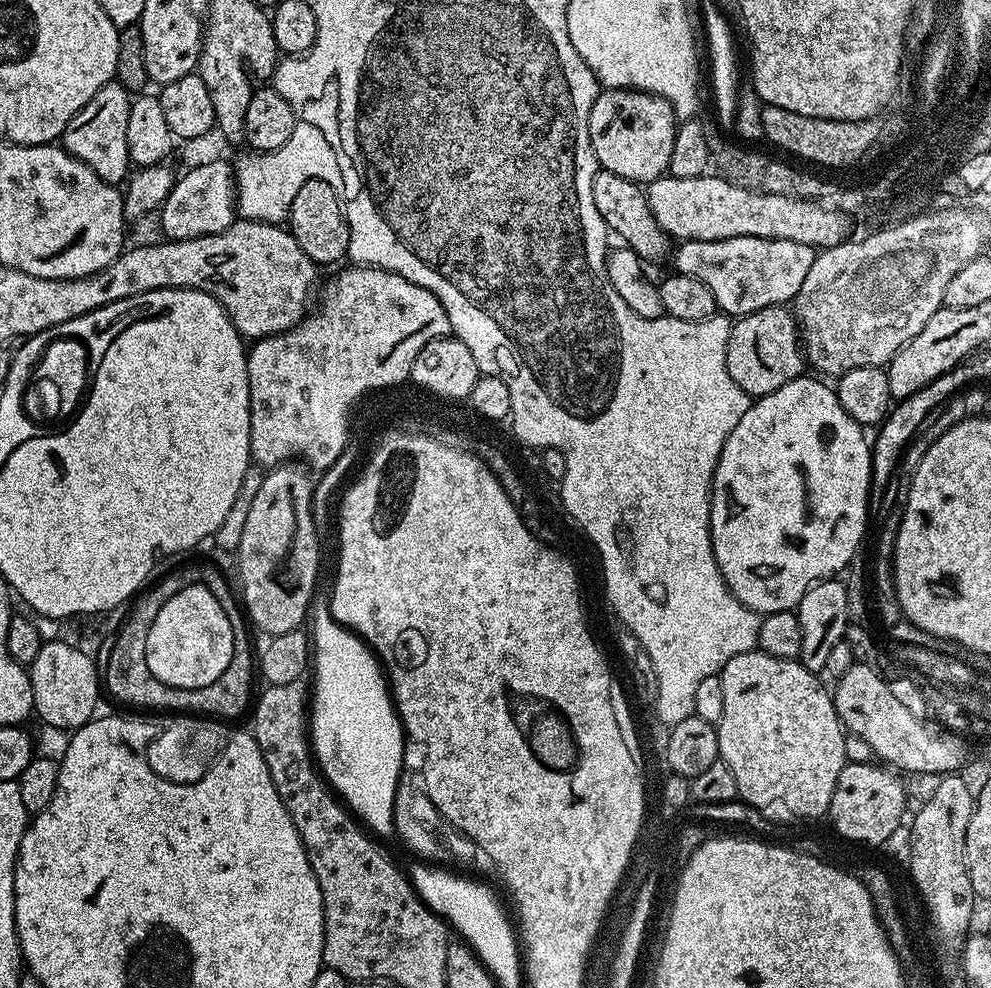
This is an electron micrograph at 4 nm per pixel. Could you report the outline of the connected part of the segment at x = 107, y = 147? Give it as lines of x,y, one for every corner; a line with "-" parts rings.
119,82
102,86
102,90
98,90
98,94
94,94
94,98
90,98
90,102
86,102
86,106
78,110
78,114
74,114
62,137
62,147
74,158
86,162
86,166
90,166
90,170
94,170
94,174
98,174
98,178
102,178
108,184
119,185
130,172
126,146
126,122
130,118
129,103
130,93

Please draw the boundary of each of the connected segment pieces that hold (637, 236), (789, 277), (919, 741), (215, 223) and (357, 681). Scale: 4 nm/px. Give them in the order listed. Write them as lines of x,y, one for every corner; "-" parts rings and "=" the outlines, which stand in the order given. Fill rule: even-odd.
597,171
592,179
594,206
598,206
598,214
607,222
609,229
621,236
623,243
632,248
644,262
660,260
670,252
670,237
658,226
654,214
648,205
648,197
641,185
632,180
622,178
613,172
=
743,236
725,240
686,240
675,245
674,256
675,252
675,271
686,274
686,278
698,278
698,282
705,284
710,294
714,294
714,302
721,313
739,318
763,308
775,308
795,301
798,290
802,290
802,282
806,282
806,274
810,274
810,266
814,266
817,249
802,242
=
852,663
850,670
835,681
832,701
840,723
849,733
870,744
875,759
904,774
956,774
968,760
968,744
963,735
950,732
943,726
931,728
919,720
898,697
892,688
876,673
871,664
=
224,160
196,164
172,185
170,194
158,209
163,235
170,240
198,238
218,234
232,225
234,219
234,168
=
327,603
319,604
315,605
314,615
310,620
314,672
316,668
316,688
314,684
314,699
310,704
310,744
314,749
319,771
326,777
335,795
363,821
373,837
381,838
380,836
388,835
391,837
395,826
396,788
402,781
400,767
404,764
406,733
400,717
396,715
390,688
386,683
386,673
376,653
356,633
349,632
343,624
337,624
332,619

